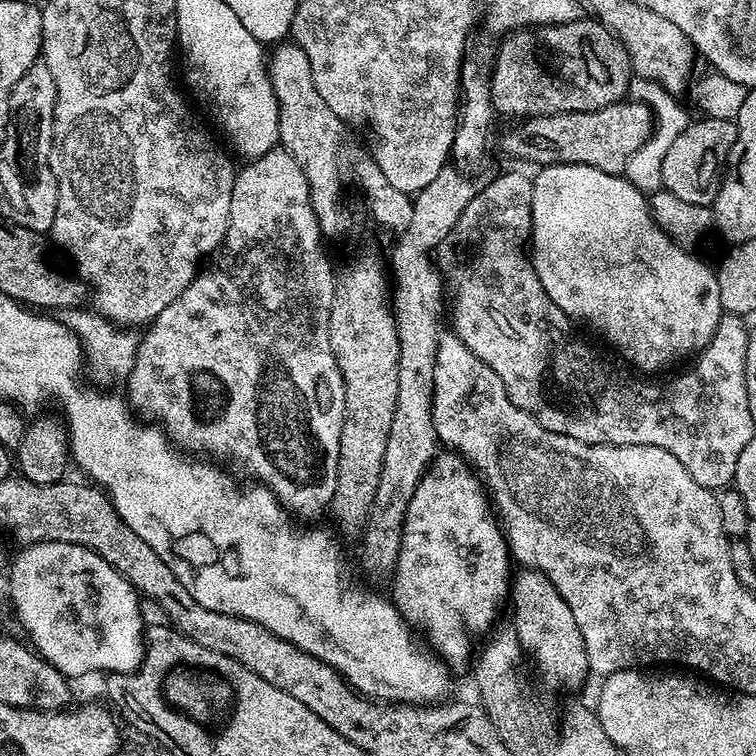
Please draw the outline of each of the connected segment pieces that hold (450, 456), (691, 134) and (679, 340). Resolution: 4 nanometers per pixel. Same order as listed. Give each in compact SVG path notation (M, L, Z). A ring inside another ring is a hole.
M444 450L433 459L428 465L428 470L424 477L418 482L418 490L414 490L414 498L410 498L410 506L406 506L406 518L404 519L404 529L402 530L402 546L400 553L396 559L394 569L394 579L391 581L392 592L390 591L390 599L396 605L400 615L404 617L409 625L421 628L428 635L431 651L435 652L439 659L443 660L449 669L455 670L460 668L468 659L471 661L474 656L474 648L472 652L472 644L468 641L468 632L472 636L476 636L479 632L493 631L492 623L500 616L500 607L507 605L510 600L510 581L514 575L514 561L510 555L508 547L508 538L504 535L504 529L501 521L498 519L497 513L494 511L490 497L477 473L474 471L471 463L465 460L459 452Z
M717 116L700 119L704 120L693 119L686 130L674 138L670 150L666 150L666 158L662 160L662 188L677 198L683 198L685 202L711 206L726 175L726 165L738 138L738 130L735 119L723 120Z
M545 164L539 169L540 173L535 173L532 181L532 234L530 237L530 259L546 294L558 306L568 319L573 322L581 320L584 324L589 324L598 335L604 340L609 340L636 370L643 370L648 374L656 374L659 368L668 368L671 364L676 364L679 360L695 357L704 351L704 347L714 338L714 334L720 325L720 317L725 315L722 306L722 298L718 298L718 278L716 277L713 265L703 264L698 257L687 248L680 245L666 235L661 228L656 225L656 220L652 217L650 200L643 192L639 192L633 184L628 181L627 176L621 174L606 174L602 170L594 170L594 166L585 164Z

